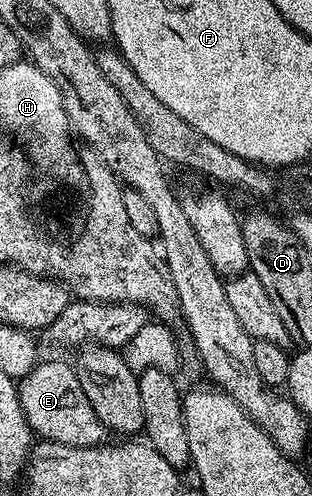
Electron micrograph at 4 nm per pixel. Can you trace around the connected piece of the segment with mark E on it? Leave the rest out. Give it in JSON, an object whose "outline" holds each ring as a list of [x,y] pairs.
{"outline":[[[36,361],[24,378],[18,379],[19,407],[29,424],[32,435],[66,446],[98,446],[109,431],[101,424],[89,396],[81,392],[81,383],[75,375],[74,365],[63,362]]]}

